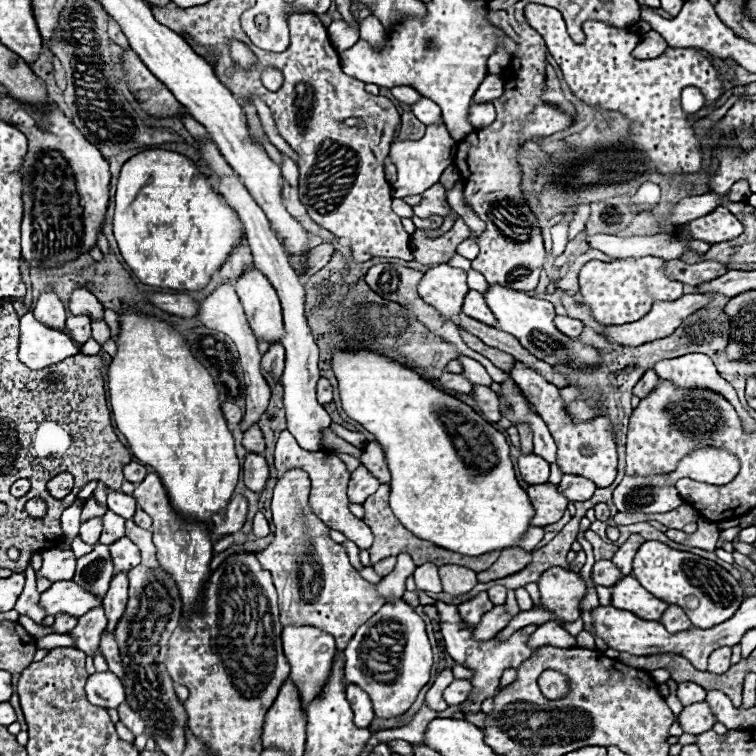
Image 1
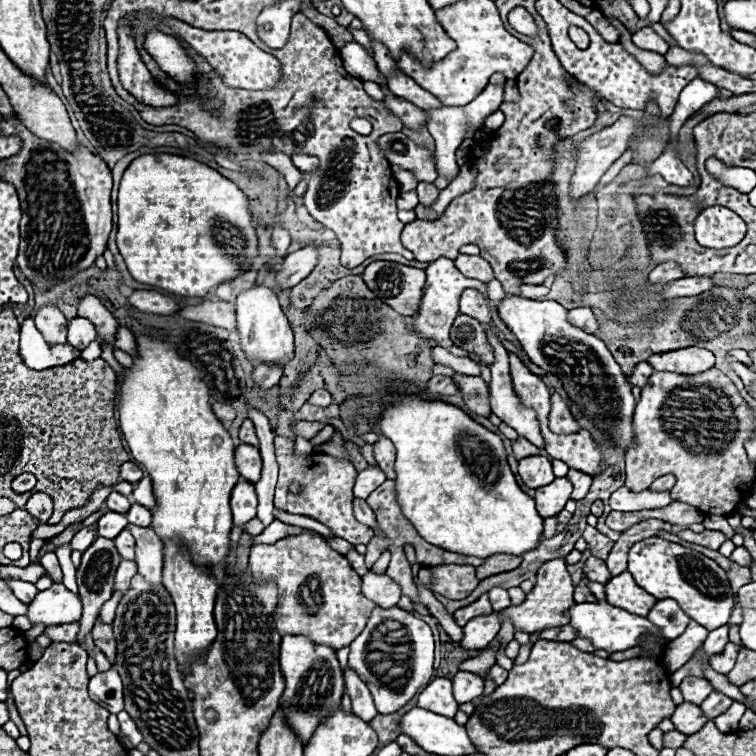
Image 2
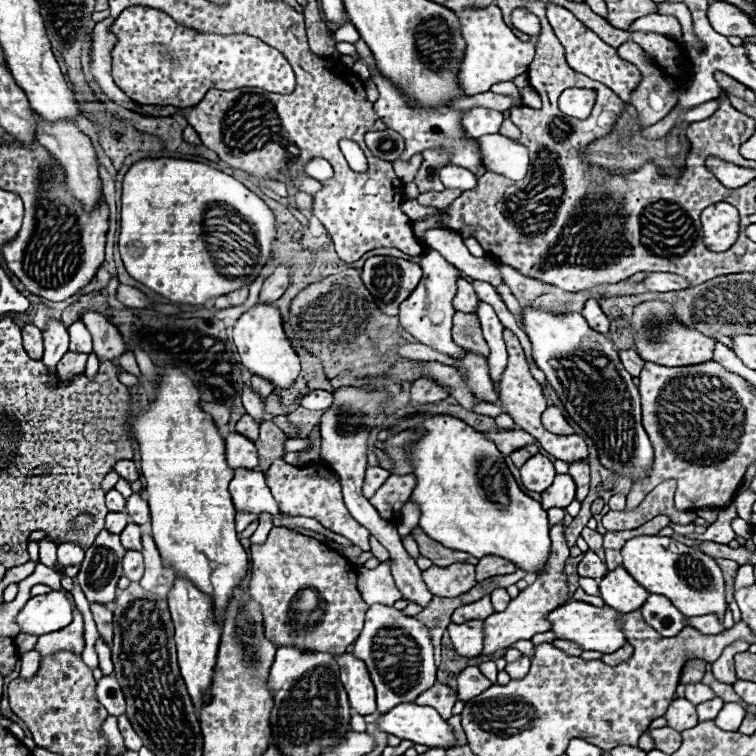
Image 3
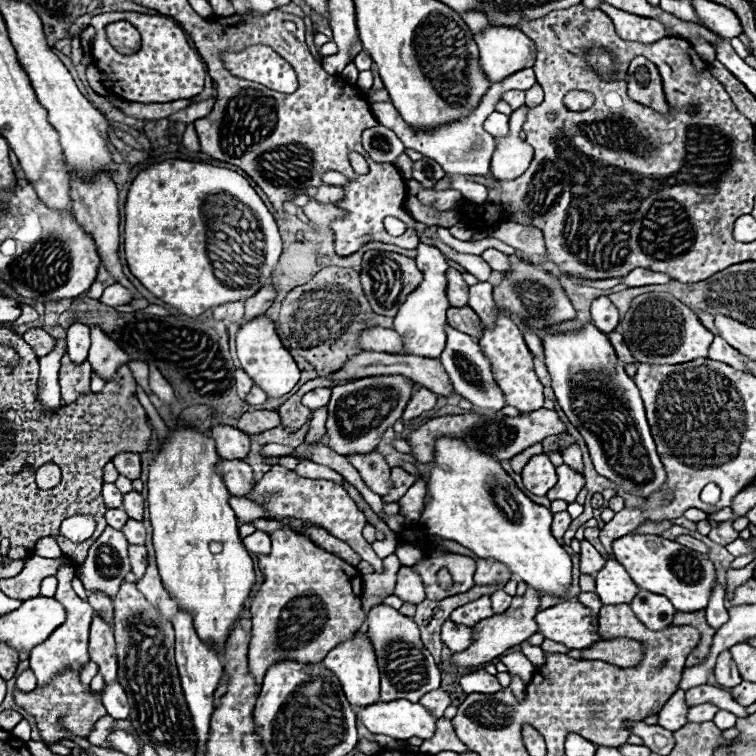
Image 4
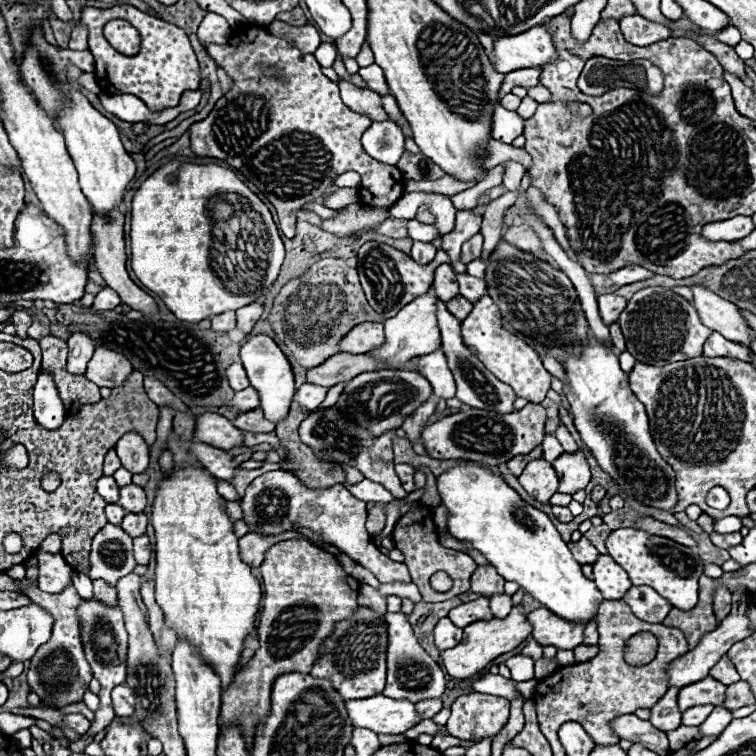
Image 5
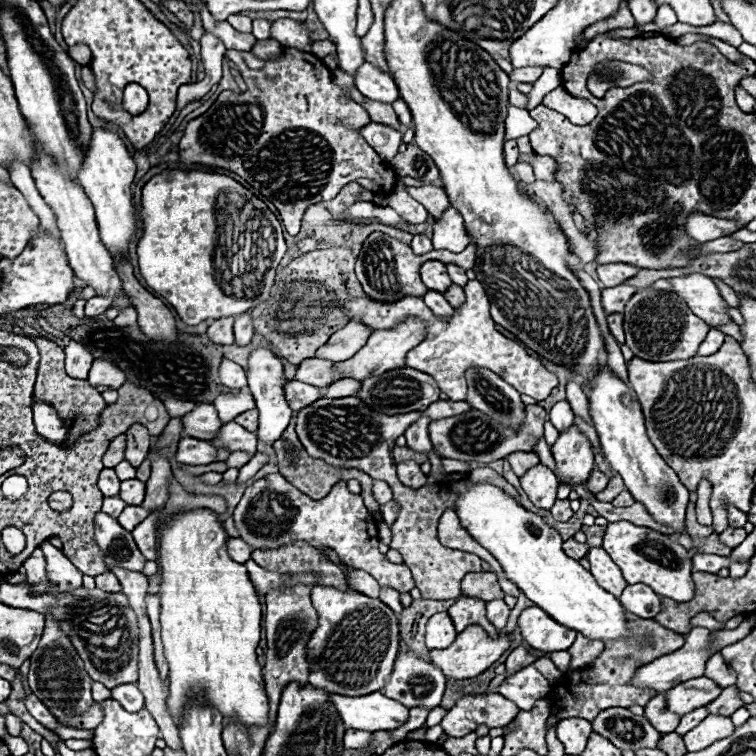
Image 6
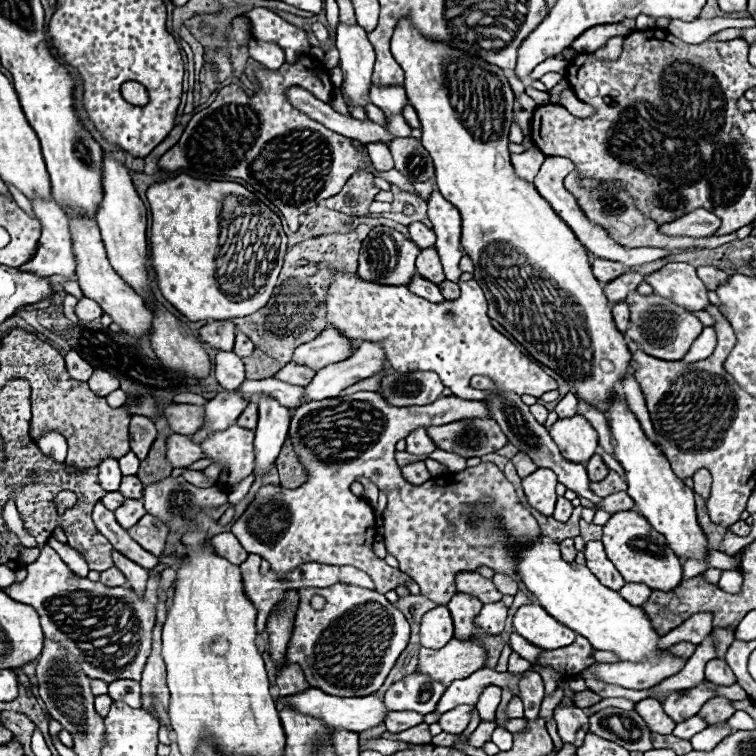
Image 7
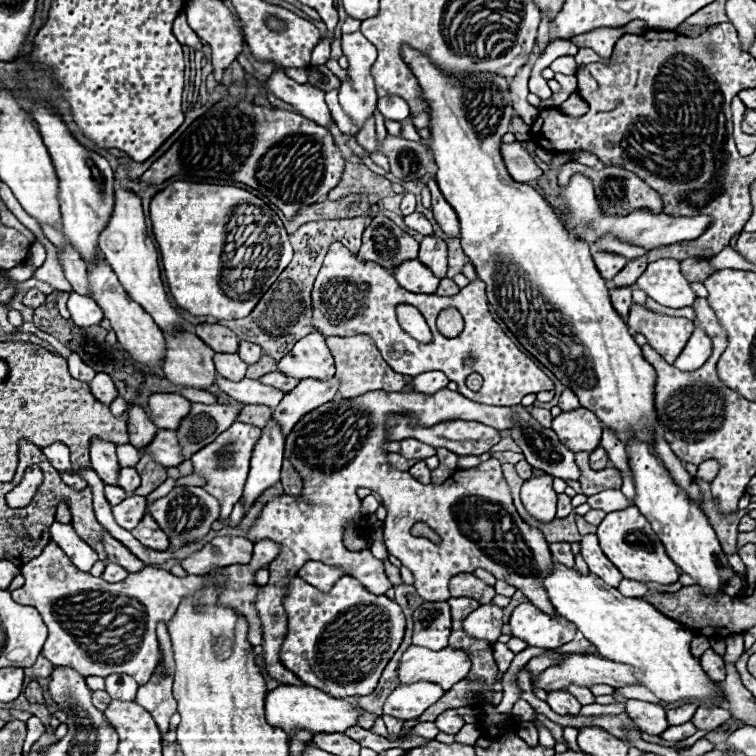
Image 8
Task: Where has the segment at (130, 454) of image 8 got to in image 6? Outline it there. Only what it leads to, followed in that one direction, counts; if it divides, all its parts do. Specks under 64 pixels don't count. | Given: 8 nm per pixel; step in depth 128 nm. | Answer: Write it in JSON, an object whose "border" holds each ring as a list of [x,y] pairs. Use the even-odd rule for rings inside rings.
{"border":[[[122,460],[116,468],[116,474],[118,474],[118,478],[120,480],[130,480],[130,478],[136,478],[136,468],[132,466],[132,464],[128,464],[126,460]]]}

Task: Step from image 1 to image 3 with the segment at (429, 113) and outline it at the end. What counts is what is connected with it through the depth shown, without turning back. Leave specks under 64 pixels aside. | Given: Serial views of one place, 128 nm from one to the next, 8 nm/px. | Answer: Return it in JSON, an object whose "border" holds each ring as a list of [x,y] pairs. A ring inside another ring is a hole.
{"border":[[[472,108],[466,112],[462,126],[468,136],[480,138],[484,134],[498,134],[502,126],[502,112],[486,110],[486,108]],[[444,166],[440,170],[440,180],[446,188],[460,188],[462,192],[478,186],[476,176],[464,168],[458,168],[458,166]]]}

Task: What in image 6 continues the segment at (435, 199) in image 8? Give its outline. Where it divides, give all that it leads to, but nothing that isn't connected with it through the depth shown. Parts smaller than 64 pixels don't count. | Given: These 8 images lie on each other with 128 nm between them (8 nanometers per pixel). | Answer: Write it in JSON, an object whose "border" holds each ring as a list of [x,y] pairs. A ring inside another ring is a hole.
{"border":[[[446,208],[442,218],[434,222],[434,236],[432,236],[436,250],[460,252],[470,244],[470,236],[464,230],[464,220],[456,208]],[[446,264],[446,268],[448,268],[448,276],[452,278],[452,282],[454,282],[454,284],[464,286],[464,284],[468,282],[468,278],[466,278],[464,270],[462,270],[462,268],[458,268],[456,264]]]}

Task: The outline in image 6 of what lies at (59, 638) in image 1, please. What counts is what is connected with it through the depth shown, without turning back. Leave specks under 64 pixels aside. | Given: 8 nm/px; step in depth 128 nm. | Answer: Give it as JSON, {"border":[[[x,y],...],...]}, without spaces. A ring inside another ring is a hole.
{"border":[[[98,512],[96,520],[96,542],[100,550],[104,552],[108,568],[112,566],[122,566],[128,570],[142,570],[146,560],[140,556],[140,550],[136,548],[136,542],[132,540],[132,534],[124,530],[116,518]]]}

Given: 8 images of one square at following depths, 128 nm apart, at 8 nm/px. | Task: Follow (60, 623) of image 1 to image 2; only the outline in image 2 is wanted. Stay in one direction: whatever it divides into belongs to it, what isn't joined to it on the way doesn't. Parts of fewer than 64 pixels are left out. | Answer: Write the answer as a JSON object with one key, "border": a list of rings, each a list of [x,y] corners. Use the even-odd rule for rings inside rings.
{"border":[[[62,624],[62,626],[52,626],[46,628],[44,634],[52,640],[52,642],[68,642],[68,644],[76,644],[76,636],[78,636],[80,624]]]}

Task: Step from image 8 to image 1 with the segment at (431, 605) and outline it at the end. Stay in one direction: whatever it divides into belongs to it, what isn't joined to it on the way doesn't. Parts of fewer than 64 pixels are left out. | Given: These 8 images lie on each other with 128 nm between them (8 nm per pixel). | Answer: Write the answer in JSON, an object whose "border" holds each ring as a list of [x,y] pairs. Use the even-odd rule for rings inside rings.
{"border":[[[494,606],[490,612],[482,616],[482,620],[474,626],[474,640],[490,640],[494,638],[502,628],[506,628],[510,622],[510,616],[506,614],[504,606]]]}

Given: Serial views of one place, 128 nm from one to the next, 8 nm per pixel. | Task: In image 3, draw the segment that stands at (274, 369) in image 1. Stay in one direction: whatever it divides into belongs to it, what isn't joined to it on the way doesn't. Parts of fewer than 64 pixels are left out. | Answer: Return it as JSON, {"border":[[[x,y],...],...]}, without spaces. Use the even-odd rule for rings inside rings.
{"border":[[[252,376],[252,390],[254,390],[260,398],[266,398],[274,388],[272,388],[272,384],[270,384],[268,380],[264,380],[264,378],[260,378],[260,376]]]}

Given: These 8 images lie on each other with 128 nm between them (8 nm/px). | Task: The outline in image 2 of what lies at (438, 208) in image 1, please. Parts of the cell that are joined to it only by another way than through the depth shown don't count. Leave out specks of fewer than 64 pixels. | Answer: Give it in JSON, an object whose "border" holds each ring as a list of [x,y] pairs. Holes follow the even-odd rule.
{"border":[[[418,182],[418,188],[416,188],[416,192],[418,192],[418,198],[420,198],[420,204],[432,204],[434,200],[436,200],[436,196],[438,196],[438,188],[434,186],[434,184],[428,184],[428,182]]]}

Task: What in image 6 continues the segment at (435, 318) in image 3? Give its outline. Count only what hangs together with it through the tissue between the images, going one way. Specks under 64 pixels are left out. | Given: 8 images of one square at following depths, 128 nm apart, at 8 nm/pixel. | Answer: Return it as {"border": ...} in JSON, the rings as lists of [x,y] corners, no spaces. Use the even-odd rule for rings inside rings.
{"border":[[[416,234],[410,246],[412,246],[412,250],[414,250],[416,254],[426,254],[426,252],[430,252],[430,250],[432,250],[432,240],[430,240],[428,236]],[[408,318],[402,324],[398,324],[392,330],[374,330],[372,336],[368,338],[368,342],[364,344],[364,348],[360,348],[360,352],[356,352],[356,356],[352,356],[350,360],[338,362],[334,364],[334,370],[338,372],[340,378],[354,378],[354,380],[364,380],[368,376],[380,376],[388,370],[396,370],[396,368],[404,368],[404,356],[408,350],[412,350],[416,344],[420,344],[420,340],[424,340],[426,336],[426,328],[422,320],[416,318]]]}

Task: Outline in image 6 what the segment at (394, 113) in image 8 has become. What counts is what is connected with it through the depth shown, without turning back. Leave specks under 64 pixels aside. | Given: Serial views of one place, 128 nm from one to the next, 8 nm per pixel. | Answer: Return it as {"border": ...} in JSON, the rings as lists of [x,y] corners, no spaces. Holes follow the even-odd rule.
{"border":[[[368,62],[364,64],[364,68],[358,70],[356,86],[366,98],[382,102],[382,104],[392,104],[400,98],[394,78],[388,76],[386,72],[380,72],[376,66],[372,68],[372,64]]]}

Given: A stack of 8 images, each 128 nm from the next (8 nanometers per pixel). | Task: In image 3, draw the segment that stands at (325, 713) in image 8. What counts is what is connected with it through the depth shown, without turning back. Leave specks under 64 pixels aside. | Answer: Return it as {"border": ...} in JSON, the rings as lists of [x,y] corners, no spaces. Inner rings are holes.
{"border":[[[404,702],[382,714],[376,724],[386,734],[398,736],[400,740],[412,740],[414,744],[424,744],[428,748],[448,750],[454,746],[452,728],[430,706]]]}

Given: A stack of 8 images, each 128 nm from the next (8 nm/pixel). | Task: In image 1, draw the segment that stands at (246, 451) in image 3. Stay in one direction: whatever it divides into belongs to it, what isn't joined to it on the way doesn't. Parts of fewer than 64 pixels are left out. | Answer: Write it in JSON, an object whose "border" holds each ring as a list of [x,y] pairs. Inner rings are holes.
{"border":[[[246,454],[244,460],[244,484],[254,490],[254,492],[262,492],[264,486],[268,482],[268,462],[264,456],[260,454]]]}

